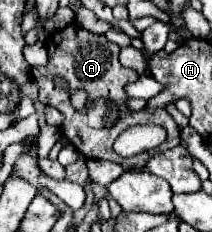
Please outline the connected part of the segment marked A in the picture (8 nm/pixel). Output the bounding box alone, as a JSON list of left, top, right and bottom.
[31,20,181,170]

